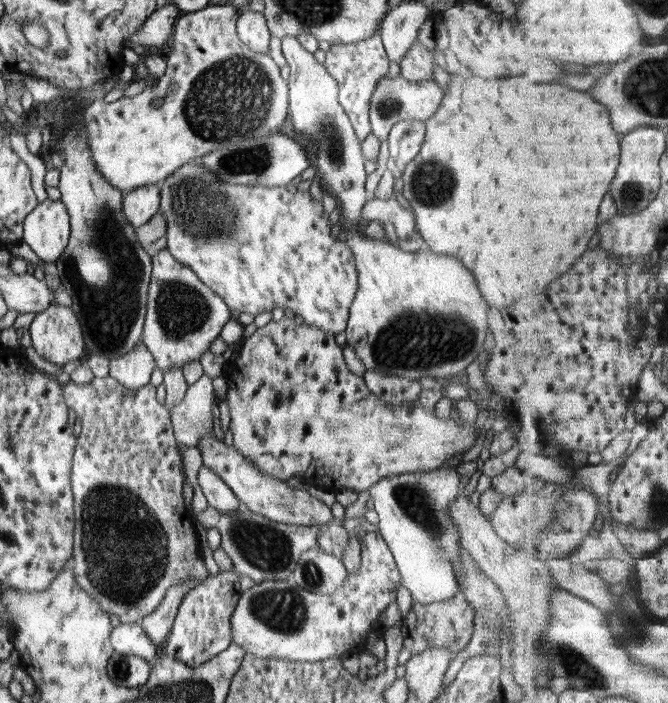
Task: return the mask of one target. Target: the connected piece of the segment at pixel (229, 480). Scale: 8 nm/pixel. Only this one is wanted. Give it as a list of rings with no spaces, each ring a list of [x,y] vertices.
[[[214,432],[202,438],[197,446],[201,452],[203,465],[220,476],[221,480],[236,495],[236,499],[240,500],[251,512],[256,512],[273,522],[298,526],[312,527],[314,524],[318,526],[333,521],[331,508],[328,508],[324,502],[313,498],[306,489],[290,488],[286,482],[260,471],[252,461],[246,460],[246,457],[239,454],[233,446],[228,446],[218,440]]]

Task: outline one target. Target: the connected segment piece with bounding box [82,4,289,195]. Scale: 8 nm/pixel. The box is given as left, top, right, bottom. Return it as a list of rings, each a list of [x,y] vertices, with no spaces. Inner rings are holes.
[[[229,4],[209,5],[203,10],[185,13],[175,23],[170,41],[172,50],[165,61],[167,70],[162,77],[148,81],[136,96],[123,96],[111,103],[93,102],[82,112],[92,160],[110,186],[125,195],[136,188],[154,185],[182,164],[222,148],[234,136],[264,136],[282,126],[288,112],[286,100],[289,89],[269,53],[254,52],[238,39],[236,20],[240,13]],[[254,108],[258,110],[256,134],[252,134]]]

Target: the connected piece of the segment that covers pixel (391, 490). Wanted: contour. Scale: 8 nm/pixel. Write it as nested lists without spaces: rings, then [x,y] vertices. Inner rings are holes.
[[[442,467],[430,469],[426,474],[417,472],[386,477],[376,482],[369,490],[374,510],[380,518],[380,523],[377,524],[380,528],[379,534],[395,558],[402,586],[410,590],[413,602],[418,604],[448,600],[460,593],[456,567],[454,567],[454,560],[460,558],[460,546],[458,546],[460,534],[458,525],[454,523],[449,512],[451,503],[454,503],[460,495],[459,477],[455,469]]]

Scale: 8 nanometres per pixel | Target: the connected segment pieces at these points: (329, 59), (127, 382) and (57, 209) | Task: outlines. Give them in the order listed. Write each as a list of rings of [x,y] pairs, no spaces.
[[[380,30],[375,31],[375,36],[367,40],[352,44],[331,45],[326,51],[326,61],[323,69],[331,78],[338,82],[338,102],[348,114],[350,124],[358,143],[362,143],[371,134],[369,120],[370,98],[378,86],[378,80],[384,77],[389,70],[389,59],[380,38]]]
[[[139,342],[134,350],[127,355],[118,356],[110,361],[109,375],[116,378],[124,390],[134,390],[146,386],[150,382],[150,376],[156,366],[154,356],[150,350]]]
[[[47,198],[26,215],[21,241],[26,242],[42,262],[52,264],[62,256],[70,231],[70,214],[64,202]]]

